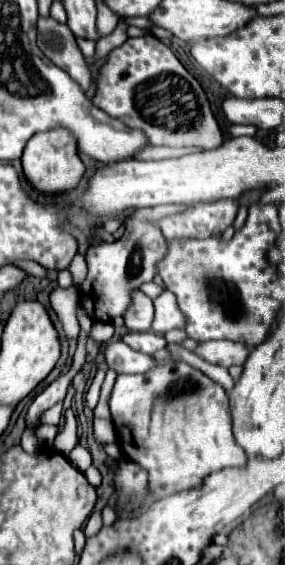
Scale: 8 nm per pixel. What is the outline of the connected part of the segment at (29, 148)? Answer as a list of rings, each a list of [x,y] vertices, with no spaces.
[[[52,130],[52,132],[36,134],[24,148],[22,170],[24,170],[24,178],[28,180],[28,184],[42,194],[70,192],[80,184],[86,172],[82,160],[78,158],[76,140],[66,130]]]

